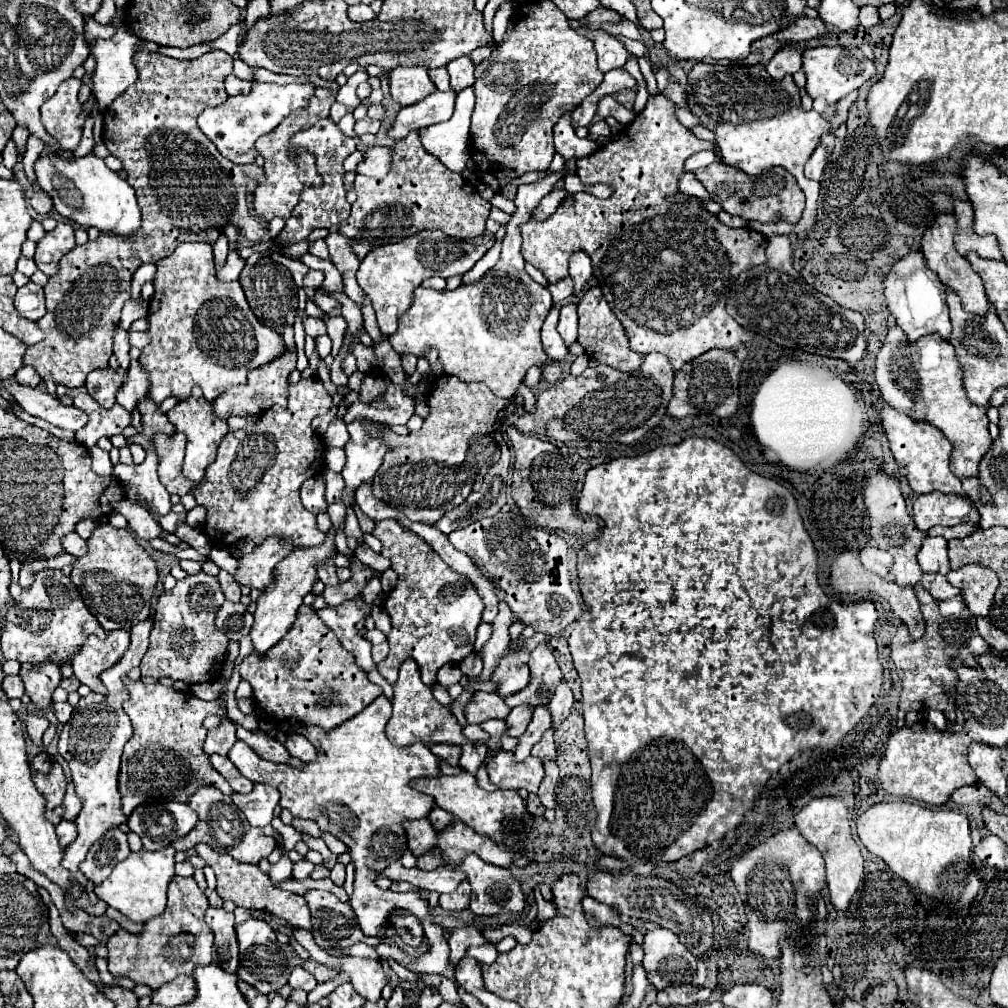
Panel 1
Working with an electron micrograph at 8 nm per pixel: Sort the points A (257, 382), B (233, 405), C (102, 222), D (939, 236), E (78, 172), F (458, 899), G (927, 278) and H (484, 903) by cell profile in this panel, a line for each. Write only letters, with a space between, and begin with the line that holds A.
A B
C E
D
F
G
H

